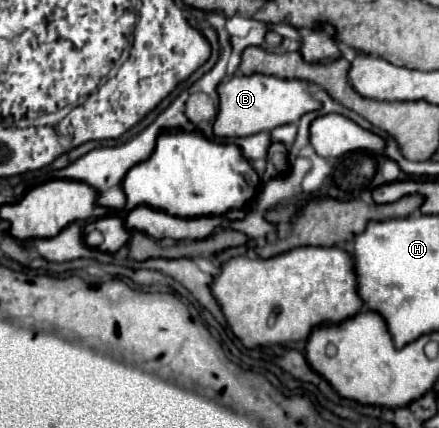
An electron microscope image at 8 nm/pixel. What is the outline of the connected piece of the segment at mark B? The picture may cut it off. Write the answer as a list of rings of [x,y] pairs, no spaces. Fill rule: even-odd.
[[[251,74],[251,76],[231,76],[217,86],[219,94],[219,112],[213,122],[215,136],[251,136],[263,130],[273,130],[283,124],[297,122],[305,112],[319,110],[321,104],[305,92],[307,82],[303,80],[285,80],[277,76]]]

